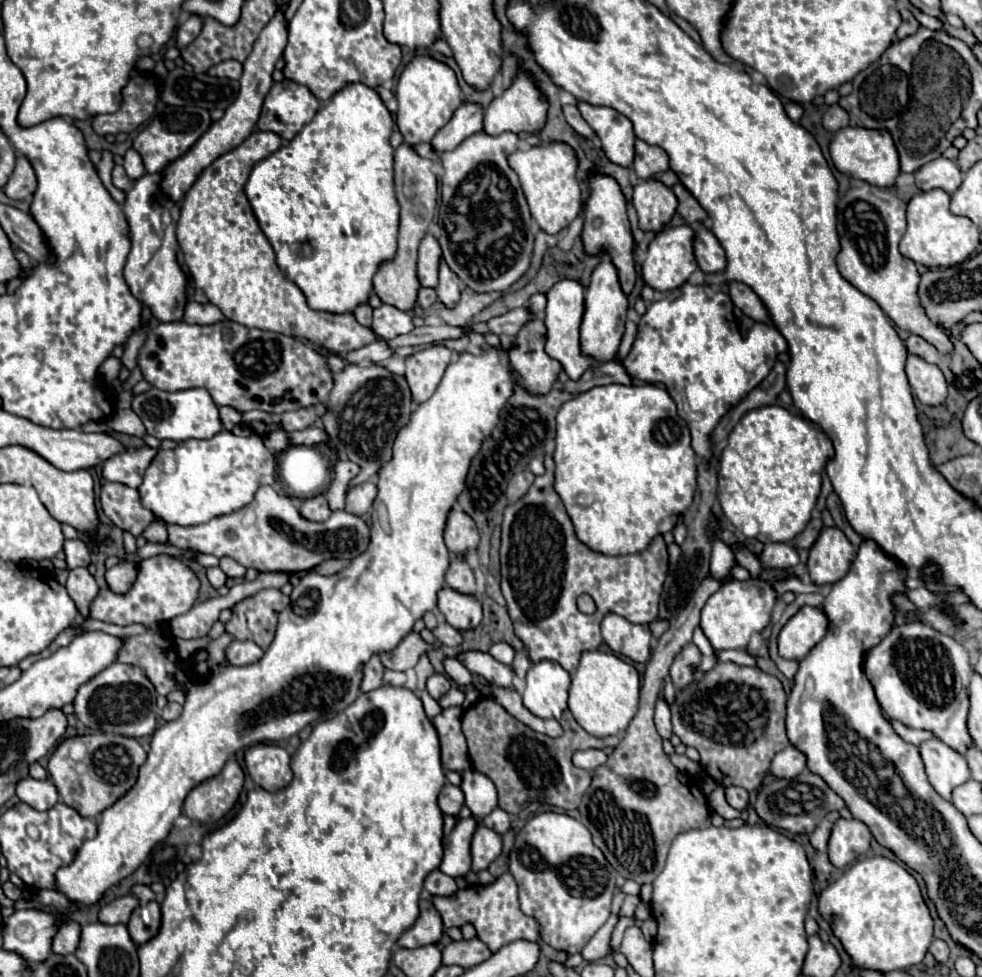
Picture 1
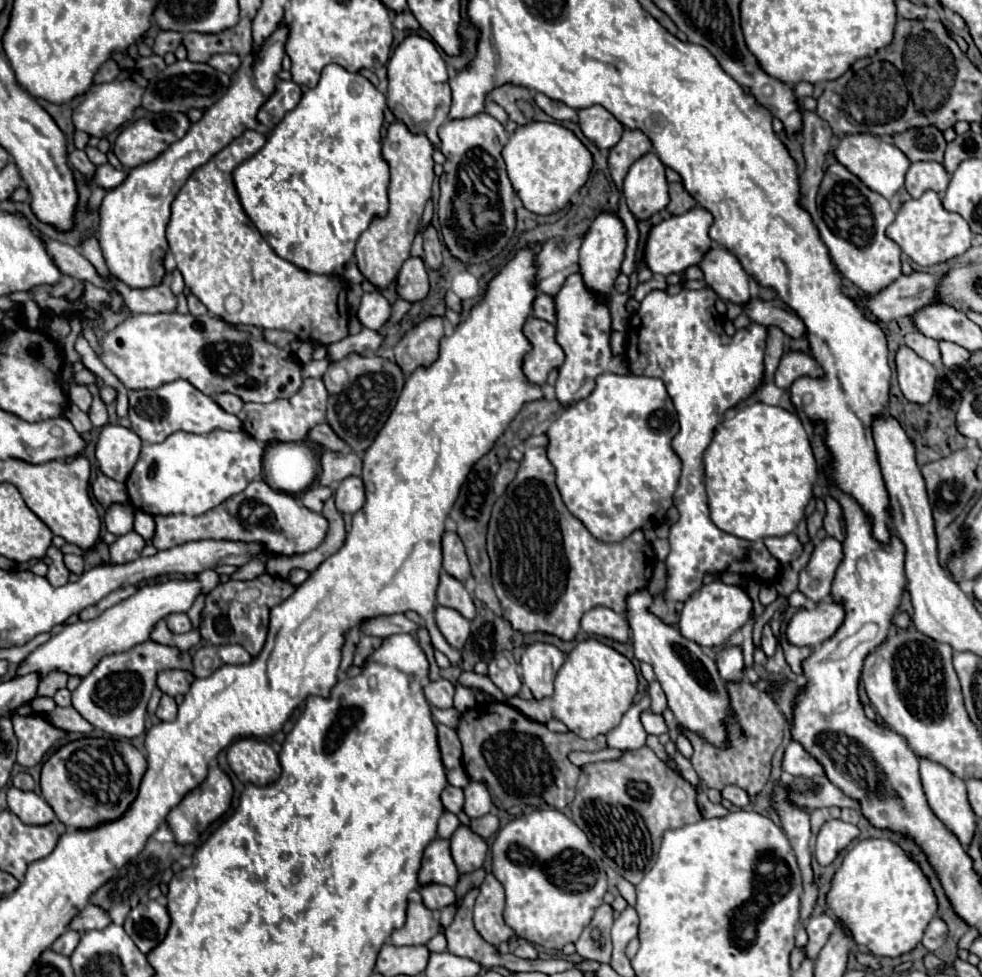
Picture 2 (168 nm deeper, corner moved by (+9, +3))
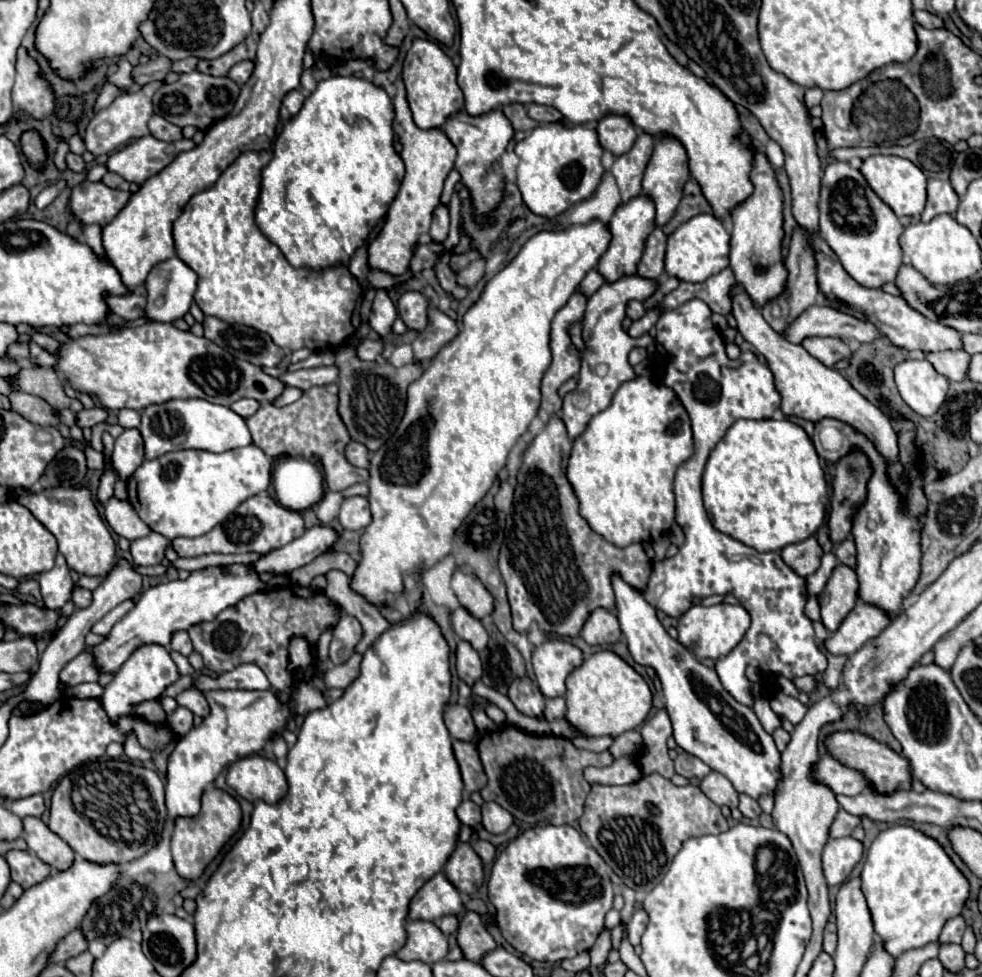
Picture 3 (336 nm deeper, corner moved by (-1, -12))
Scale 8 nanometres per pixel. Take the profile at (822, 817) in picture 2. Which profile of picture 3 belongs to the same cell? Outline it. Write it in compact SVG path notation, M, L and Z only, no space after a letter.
M839 810L839 814L837 814L837 818L835 818L829 834L831 834L831 838L849 836L849 834L853 832L853 828L859 826L859 824L861 824L861 818L859 818L859 816L853 816L853 814L849 814L849 812Z

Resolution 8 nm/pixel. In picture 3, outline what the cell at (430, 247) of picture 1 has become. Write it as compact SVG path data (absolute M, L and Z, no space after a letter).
M405 292L397 302L397 310L405 326L417 332L423 332L427 326L427 306L429 302L421 292Z

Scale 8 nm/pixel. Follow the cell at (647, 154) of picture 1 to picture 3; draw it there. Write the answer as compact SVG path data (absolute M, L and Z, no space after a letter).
M643 132L635 140L633 148L629 152L621 154L615 160L615 164L611 168L611 174L617 180L617 186L619 186L623 202L639 196L643 172L645 172L645 166L647 166L651 154L653 154L653 146L655 146L653 144L653 136Z

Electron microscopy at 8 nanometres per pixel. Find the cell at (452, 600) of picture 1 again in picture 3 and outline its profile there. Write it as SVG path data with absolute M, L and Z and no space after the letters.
M463 640L457 644L457 674L467 686L473 686L483 674L479 654Z

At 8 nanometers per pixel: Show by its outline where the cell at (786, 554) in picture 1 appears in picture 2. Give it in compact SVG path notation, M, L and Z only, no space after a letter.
M793 533L785 535L785 537L767 537L765 539L765 547L769 549L769 553L779 561L779 563L791 563L793 559L797 559L803 551L801 543L797 541L797 537Z

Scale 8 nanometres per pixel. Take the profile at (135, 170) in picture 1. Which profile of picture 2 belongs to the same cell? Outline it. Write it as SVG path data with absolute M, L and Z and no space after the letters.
M105 163L101 167L97 167L97 173L95 173L95 179L91 183L103 187L103 189L115 189L117 185L121 185L121 181L125 181L127 173L123 169L115 169L111 163Z

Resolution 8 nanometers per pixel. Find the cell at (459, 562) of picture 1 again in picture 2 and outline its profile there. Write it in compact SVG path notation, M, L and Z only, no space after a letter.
M441 571L441 577L439 577L437 603L457 609L467 619L475 617L475 605L473 605L471 595L467 593L467 589L463 587L461 581L457 581L453 575L449 575L445 571Z

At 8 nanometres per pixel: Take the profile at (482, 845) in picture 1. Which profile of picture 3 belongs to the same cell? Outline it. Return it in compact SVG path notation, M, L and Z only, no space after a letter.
M459 842L447 860L443 874L461 894L471 896L483 884L483 862L467 842Z

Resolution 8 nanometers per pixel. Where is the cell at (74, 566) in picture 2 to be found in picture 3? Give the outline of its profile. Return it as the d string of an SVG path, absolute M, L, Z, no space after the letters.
M75 588L71 602L75 604L75 608L87 608L91 604L91 592L83 590L83 588Z

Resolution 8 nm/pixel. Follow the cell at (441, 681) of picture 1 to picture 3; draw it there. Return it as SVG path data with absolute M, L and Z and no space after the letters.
M449 704L445 710L445 726L449 734L457 740L473 740L477 728L471 716L471 710L465 704Z

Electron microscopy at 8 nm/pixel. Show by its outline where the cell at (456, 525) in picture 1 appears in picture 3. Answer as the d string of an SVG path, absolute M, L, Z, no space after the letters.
M455 570L451 588L459 598L459 604L477 620L483 620L493 612L493 596L485 590L481 580L475 574L463 574Z

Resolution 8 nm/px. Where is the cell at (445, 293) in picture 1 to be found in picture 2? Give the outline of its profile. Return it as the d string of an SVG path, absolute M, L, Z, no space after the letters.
M429 227L425 233L423 233L423 247L425 247L425 253L423 253L423 261L427 263L429 269L437 271L441 269L443 265L443 251L441 251L441 243L439 243L439 237L437 237L437 231L433 227Z

